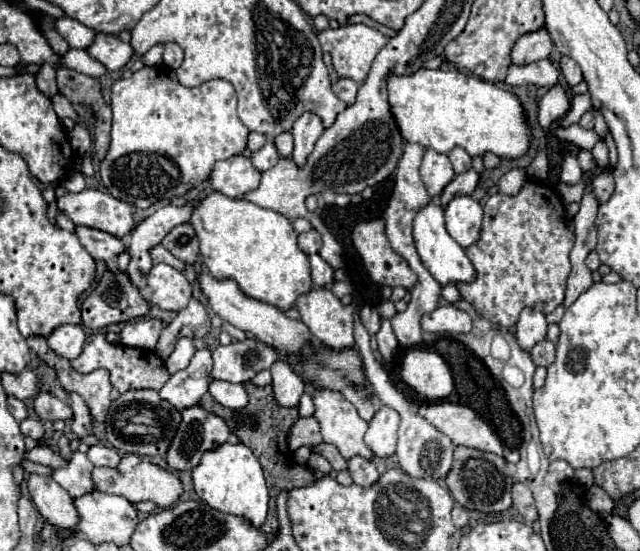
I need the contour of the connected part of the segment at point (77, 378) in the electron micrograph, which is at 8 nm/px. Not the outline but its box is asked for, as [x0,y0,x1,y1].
[26,337,112,421]

